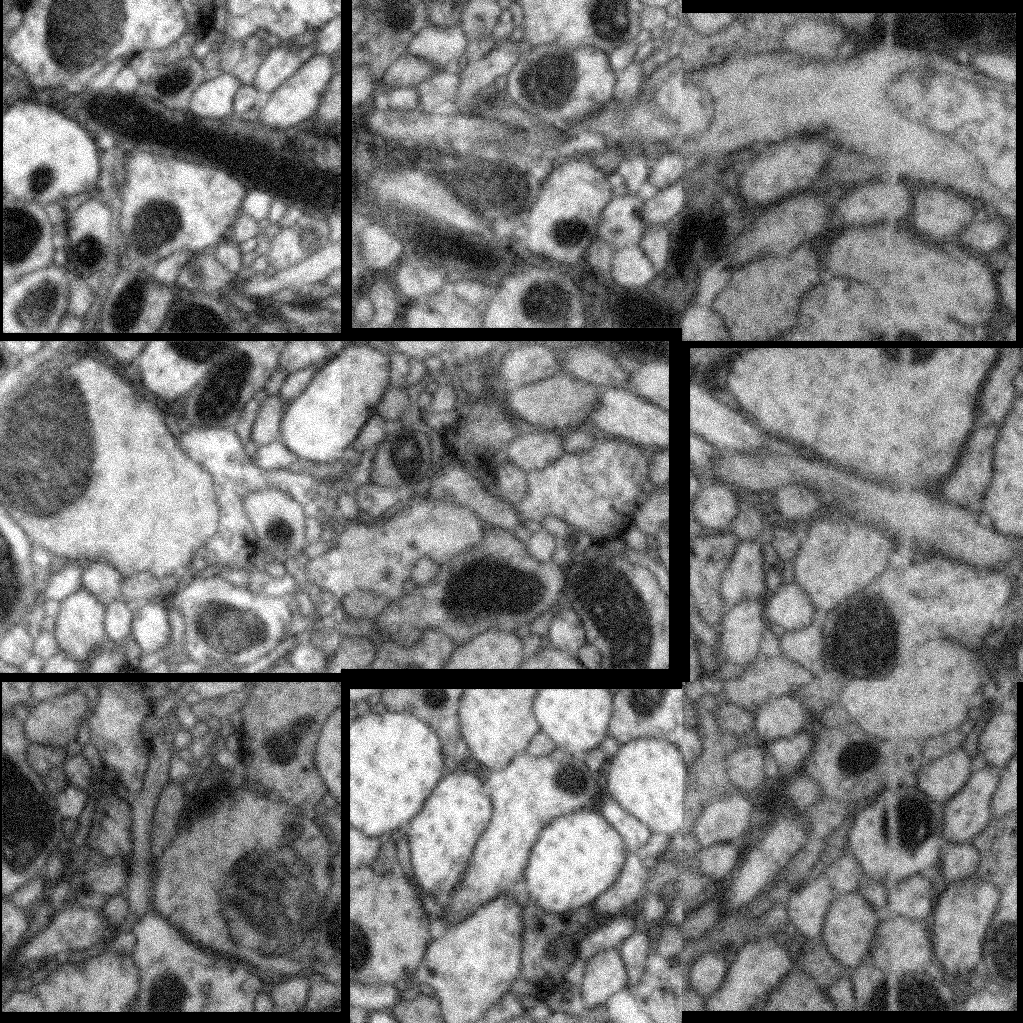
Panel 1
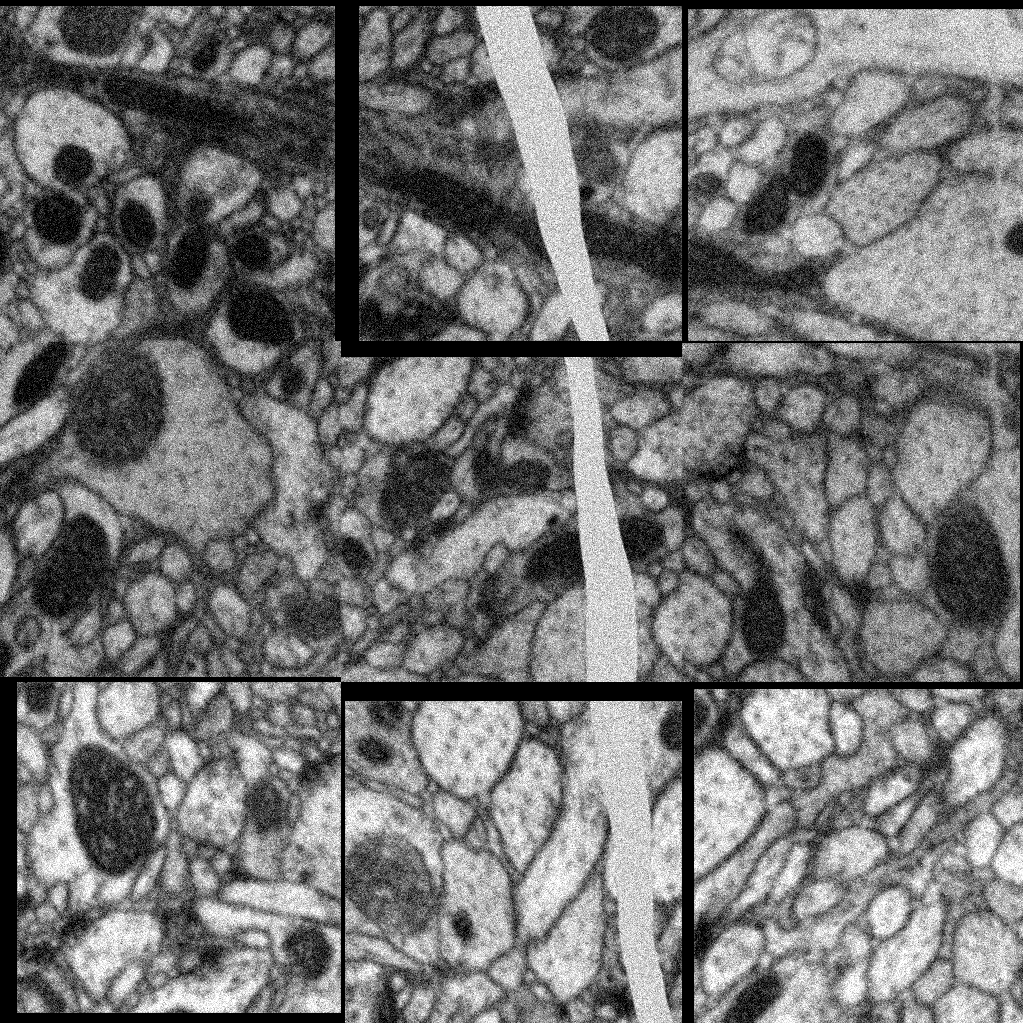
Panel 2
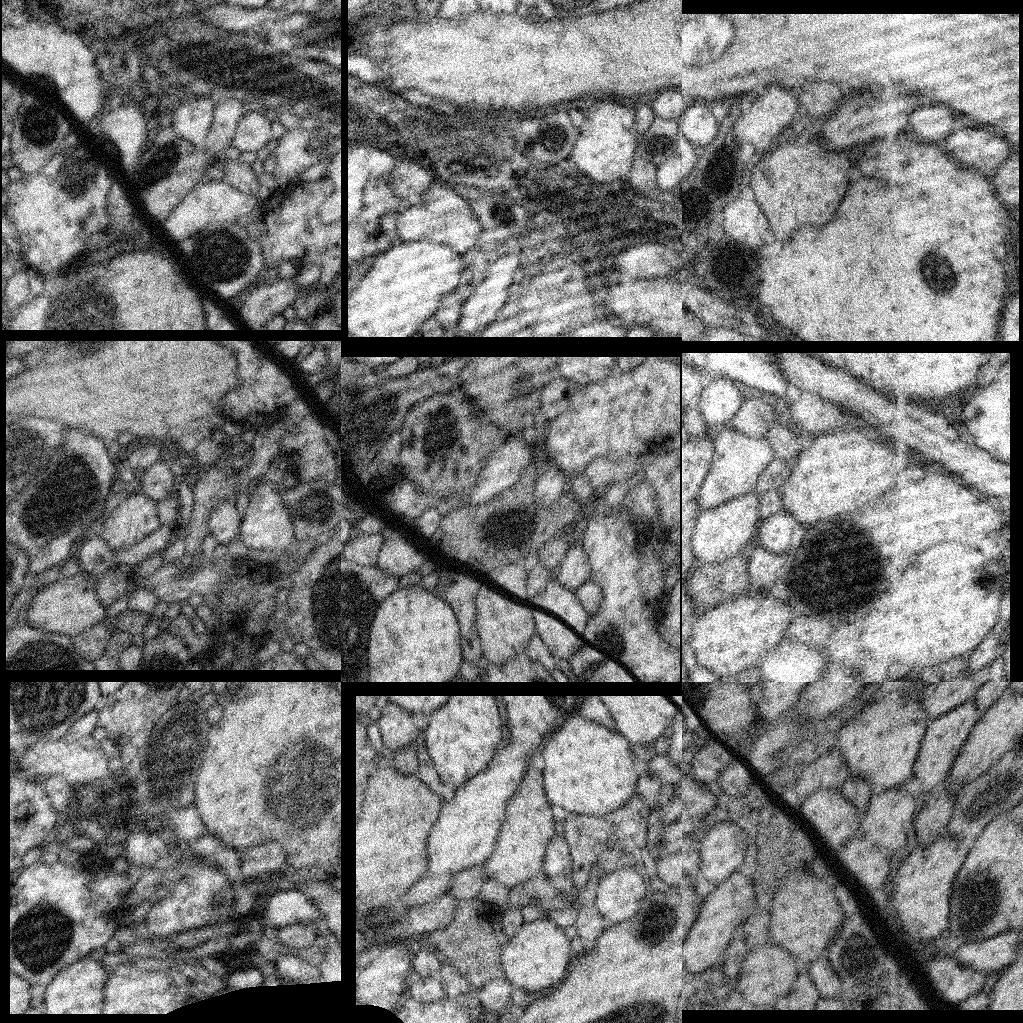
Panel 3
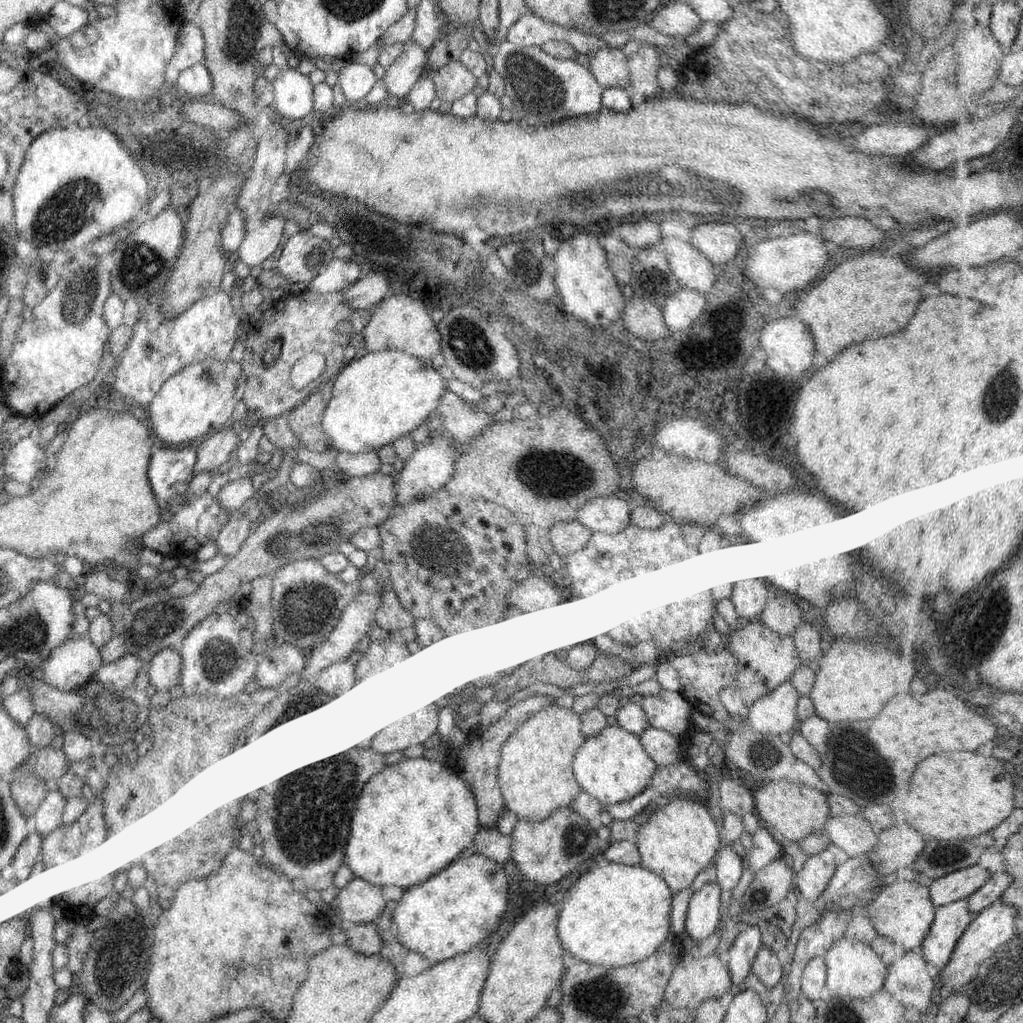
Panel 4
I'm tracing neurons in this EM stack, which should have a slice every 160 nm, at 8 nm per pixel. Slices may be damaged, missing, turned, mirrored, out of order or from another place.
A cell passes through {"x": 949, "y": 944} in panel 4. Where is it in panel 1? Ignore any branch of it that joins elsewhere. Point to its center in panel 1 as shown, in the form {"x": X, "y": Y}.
{"x": 971, "y": 813}

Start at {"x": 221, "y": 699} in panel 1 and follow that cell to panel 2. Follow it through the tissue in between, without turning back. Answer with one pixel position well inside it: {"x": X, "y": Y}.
{"x": 273, "y": 687}

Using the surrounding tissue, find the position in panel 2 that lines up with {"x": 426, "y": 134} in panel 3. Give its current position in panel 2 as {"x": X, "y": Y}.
{"x": 461, "y": 196}

